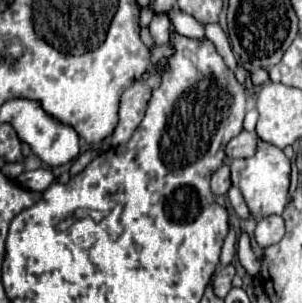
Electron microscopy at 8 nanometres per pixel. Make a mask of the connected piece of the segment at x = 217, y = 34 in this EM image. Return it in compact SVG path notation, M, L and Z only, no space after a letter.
M216 22L204 24L204 30L206 30L206 38L214 42L214 46L216 46L216 48L218 48L218 52L220 52L220 56L222 56L222 58L226 60L226 64L236 72L238 82L240 82L240 84L244 84L244 82L242 82L242 78L246 78L246 70L242 70L242 68L236 64L236 58L234 58L234 54L232 54L232 48L230 48L228 38L226 38L224 30L220 28L220 24L216 24Z

